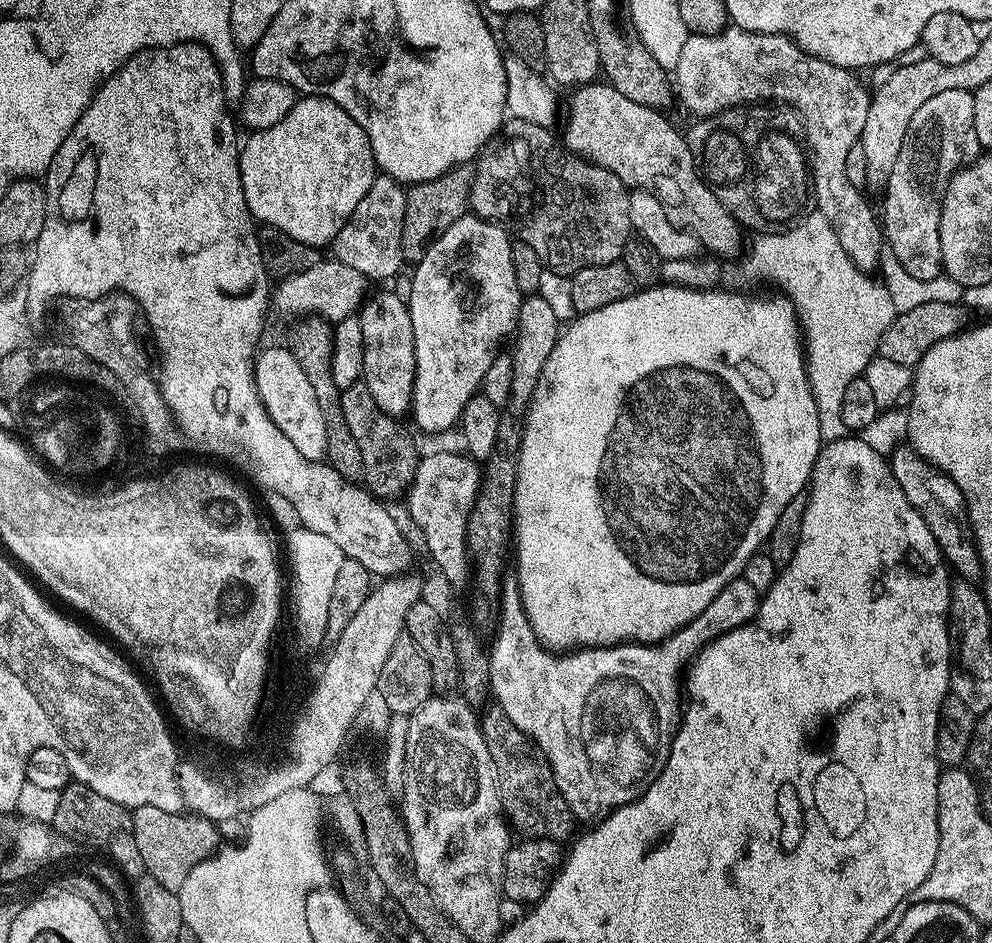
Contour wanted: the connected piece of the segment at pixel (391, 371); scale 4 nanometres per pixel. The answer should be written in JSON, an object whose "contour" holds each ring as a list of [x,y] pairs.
{"contour":[[[380,292],[359,309],[364,343],[364,375],[362,382],[374,394],[374,402],[387,416],[407,417],[412,406],[416,377],[414,328],[410,326],[408,305],[403,295]]]}

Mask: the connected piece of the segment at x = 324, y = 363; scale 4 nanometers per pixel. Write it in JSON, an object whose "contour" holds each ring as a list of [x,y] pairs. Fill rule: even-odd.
{"contour":[[[314,318],[301,324],[304,325],[293,330],[292,337],[286,340],[286,344],[292,349],[294,358],[298,358],[298,366],[302,366],[302,370],[310,378],[310,386],[314,386],[314,394],[318,398],[318,406],[322,406],[322,418],[326,422],[327,463],[331,464],[334,470],[338,470],[338,474],[342,474],[344,480],[363,481],[362,454],[358,454],[358,442],[354,442],[354,434],[350,434],[350,426],[346,426],[344,421],[340,405],[341,389],[334,386],[334,378],[330,370],[333,329],[320,318]]]}

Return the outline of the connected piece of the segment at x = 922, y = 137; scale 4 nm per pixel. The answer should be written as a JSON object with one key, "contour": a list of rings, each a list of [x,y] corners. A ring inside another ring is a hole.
{"contour":[[[946,90],[943,94],[934,94],[934,98],[926,98],[922,106],[918,106],[914,118],[910,118],[910,126],[906,129],[906,138],[902,138],[902,150],[898,150],[898,158],[892,163],[888,175],[888,183],[883,185],[884,216],[882,212],[882,236],[886,241],[887,251],[898,258],[902,270],[914,278],[934,278],[942,272],[942,242],[940,241],[940,196],[938,190],[943,189],[961,167],[965,159],[964,147],[974,136],[974,98],[972,92],[966,90]]]}

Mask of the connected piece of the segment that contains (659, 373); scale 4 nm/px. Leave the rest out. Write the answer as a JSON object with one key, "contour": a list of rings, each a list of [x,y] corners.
{"contour":[[[653,286],[643,290],[633,291],[632,295],[618,302],[610,302],[610,306],[602,306],[602,310],[585,312],[577,315],[572,325],[563,329],[562,335],[556,342],[556,350],[546,358],[536,383],[536,389],[527,409],[528,417],[522,420],[522,454],[516,458],[516,485],[512,491],[510,511],[510,528],[516,531],[516,581],[514,587],[520,593],[520,601],[532,632],[543,647],[549,650],[579,650],[582,648],[603,648],[635,642],[638,644],[656,644],[660,640],[672,636],[680,628],[686,627],[714,598],[743,573],[746,562],[751,556],[757,555],[767,545],[768,536],[774,530],[774,522],[778,522],[778,514],[790,506],[790,502],[801,495],[809,487],[812,466],[816,455],[822,447],[819,434],[819,422],[815,410],[815,402],[808,385],[805,357],[802,355],[802,335],[800,325],[792,303],[787,298],[779,298],[773,304],[763,304],[760,300],[747,300],[743,291],[720,290],[717,296],[712,290],[697,290],[679,286]]]}

